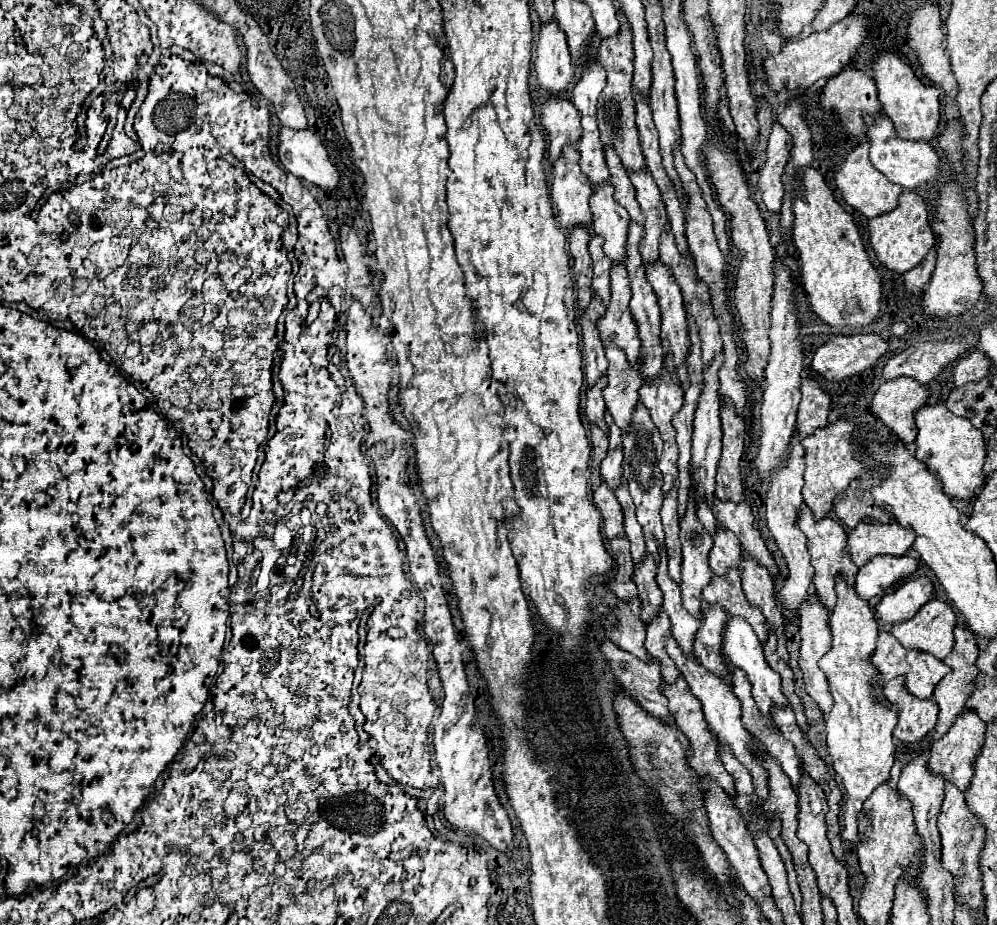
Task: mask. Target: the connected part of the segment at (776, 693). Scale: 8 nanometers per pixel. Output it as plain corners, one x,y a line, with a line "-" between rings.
735,616
735,618
727,620
723,652
727,654
727,658
729,658
729,662
733,666
741,668
747,674
747,678
749,678
749,682
753,686
753,698
755,698
757,708
759,708
763,718
771,720
771,710
773,708
785,708
787,706
787,698
781,692
781,676
775,670
769,668
769,664
763,658
763,646
759,644
759,640
757,640
753,628
749,626
749,622
745,622
741,616

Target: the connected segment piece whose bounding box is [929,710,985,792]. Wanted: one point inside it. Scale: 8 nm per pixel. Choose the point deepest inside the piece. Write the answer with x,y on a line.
953,756

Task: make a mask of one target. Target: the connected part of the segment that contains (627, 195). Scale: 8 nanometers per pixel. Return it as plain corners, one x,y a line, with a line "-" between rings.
611,146
605,148
605,158
607,158
607,168
609,168
609,174
611,174
611,182
615,186
615,200
627,208
631,220
643,224
643,214
641,214
641,208
639,208
639,202
635,198
635,188
619,160
619,156
615,154
615,150

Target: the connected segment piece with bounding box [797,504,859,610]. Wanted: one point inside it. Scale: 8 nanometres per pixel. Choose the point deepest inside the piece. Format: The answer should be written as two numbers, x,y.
826,539

